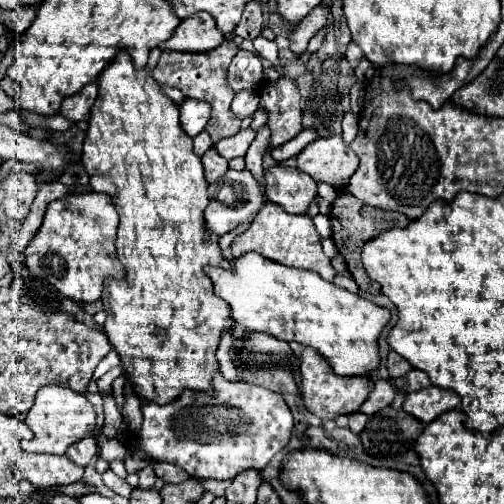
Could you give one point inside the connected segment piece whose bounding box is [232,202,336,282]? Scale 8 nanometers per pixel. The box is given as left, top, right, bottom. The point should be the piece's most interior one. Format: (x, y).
(291, 240)

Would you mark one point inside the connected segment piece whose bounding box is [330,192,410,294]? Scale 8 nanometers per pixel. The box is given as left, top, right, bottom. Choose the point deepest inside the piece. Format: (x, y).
(353, 223)

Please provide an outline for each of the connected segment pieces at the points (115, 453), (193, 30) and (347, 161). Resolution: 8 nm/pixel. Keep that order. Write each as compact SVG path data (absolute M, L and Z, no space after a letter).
M102 428L95 429L94 437L100 449L100 458L104 458L106 462L124 460L124 456L126 456L126 448L124 448L118 440L108 440L108 438L104 438Z
M206 12L192 14L180 20L172 38L160 44L160 50L176 52L208 52L214 50L224 40L224 34L216 30L214 18Z
M342 136L320 138L296 156L296 168L310 174L316 182L344 188L358 168L358 156L348 150Z

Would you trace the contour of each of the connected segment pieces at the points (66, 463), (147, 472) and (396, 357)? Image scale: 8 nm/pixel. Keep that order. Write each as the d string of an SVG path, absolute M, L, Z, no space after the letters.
M22 454L16 472L36 488L74 484L82 478L84 468L70 462L66 456L50 454Z
M148 465L137 473L139 477L139 488L142 490L148 490L153 487L157 476L154 472L152 465Z
M390 352L388 354L388 372L390 372L390 376L392 378L398 378L398 376L402 376L402 374L406 374L410 370L410 362L408 360L404 360L398 352Z

